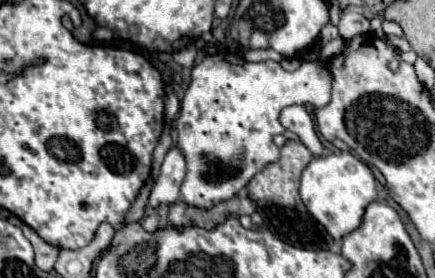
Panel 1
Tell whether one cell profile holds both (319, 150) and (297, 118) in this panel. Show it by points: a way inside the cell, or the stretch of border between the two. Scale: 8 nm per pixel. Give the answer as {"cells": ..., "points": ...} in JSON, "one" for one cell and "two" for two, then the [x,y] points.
{"cells":"one","points":[[313,144],[308,123]]}

